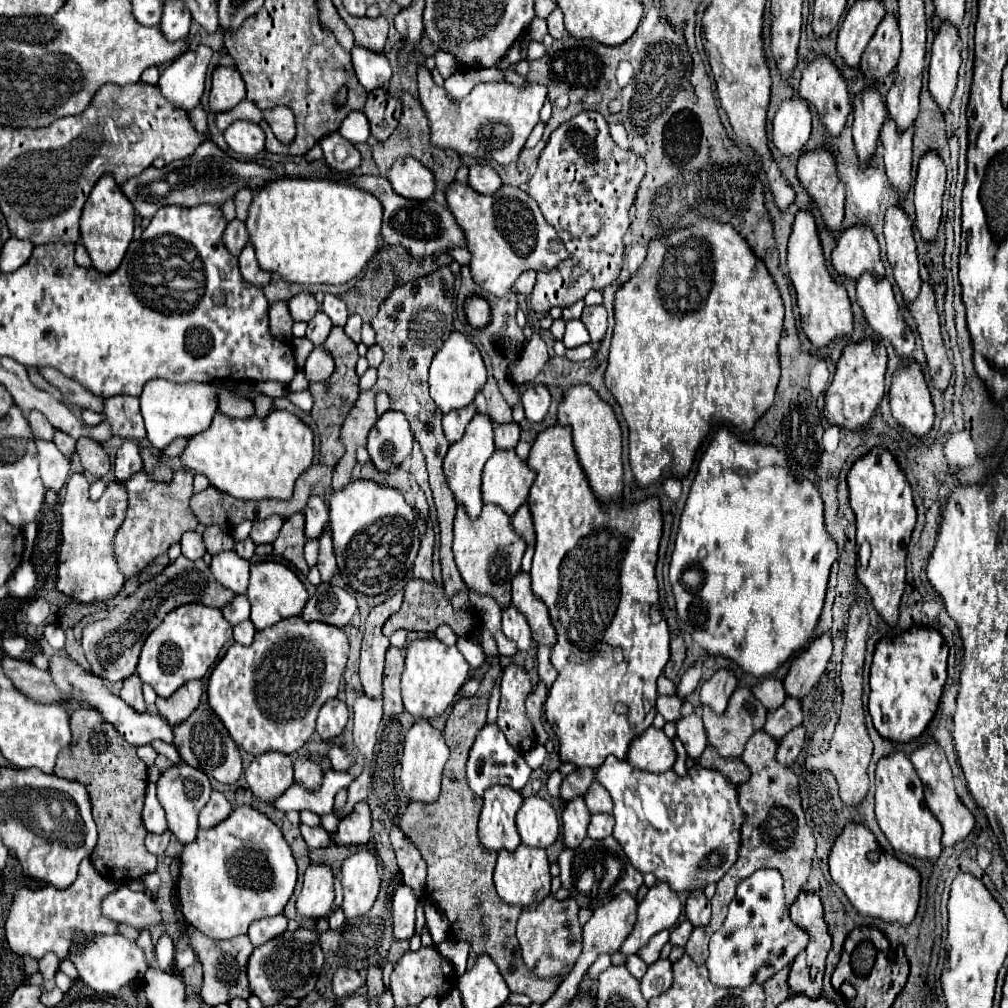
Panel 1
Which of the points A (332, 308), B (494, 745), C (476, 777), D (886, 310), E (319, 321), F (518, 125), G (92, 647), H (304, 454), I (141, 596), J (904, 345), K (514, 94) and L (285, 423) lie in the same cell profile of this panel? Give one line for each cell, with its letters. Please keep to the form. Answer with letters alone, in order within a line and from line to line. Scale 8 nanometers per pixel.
A
B C
D J
E
F K
G I
H L

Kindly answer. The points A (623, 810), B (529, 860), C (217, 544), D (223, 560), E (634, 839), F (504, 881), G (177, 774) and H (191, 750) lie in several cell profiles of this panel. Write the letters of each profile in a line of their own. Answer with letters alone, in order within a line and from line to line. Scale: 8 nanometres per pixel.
A E
B F
C
D
G
H

